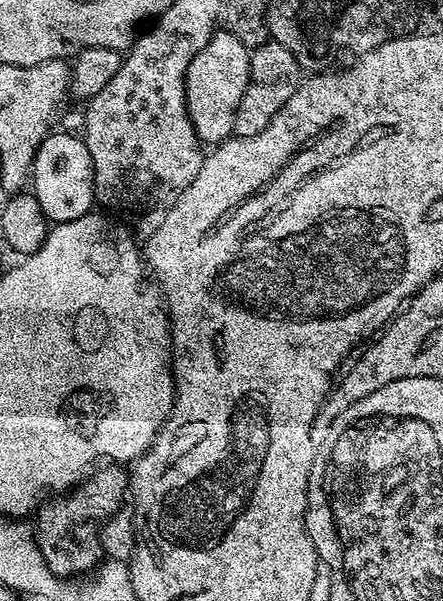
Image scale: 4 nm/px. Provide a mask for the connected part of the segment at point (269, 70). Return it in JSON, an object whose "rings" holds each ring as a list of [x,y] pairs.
{"rings":[[[270,38],[252,49],[249,53],[249,81],[243,98],[239,98],[239,110],[235,110],[233,136],[254,136],[259,134],[259,130],[267,130],[271,118],[275,118],[275,114],[279,114],[279,110],[287,106],[291,94],[295,94],[295,90],[302,83],[303,69],[295,54],[287,50],[287,46]]]}

